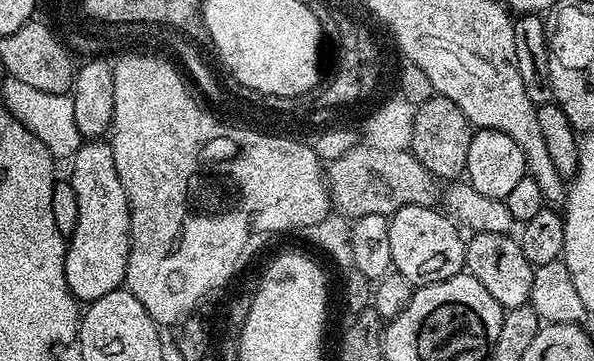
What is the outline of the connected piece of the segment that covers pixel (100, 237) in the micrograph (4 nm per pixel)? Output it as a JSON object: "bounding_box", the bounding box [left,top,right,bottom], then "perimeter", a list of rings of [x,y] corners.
{"bounding_box":[65,139,131,302],"perimeter":[[[106,139],[87,140],[69,161],[73,194],[77,194],[77,226],[67,240],[67,257],[65,258],[65,282],[75,295],[76,301],[90,302],[105,298],[113,290],[124,287],[129,266],[131,249],[131,207],[121,186],[121,174],[117,174],[117,162],[113,162],[113,150]]]}

